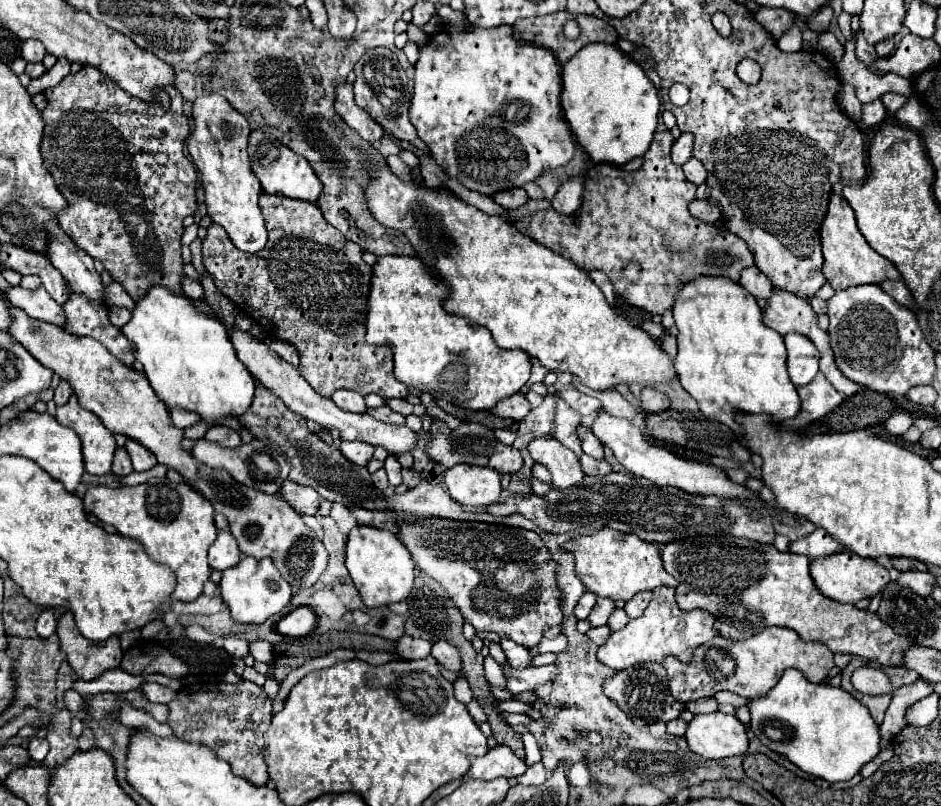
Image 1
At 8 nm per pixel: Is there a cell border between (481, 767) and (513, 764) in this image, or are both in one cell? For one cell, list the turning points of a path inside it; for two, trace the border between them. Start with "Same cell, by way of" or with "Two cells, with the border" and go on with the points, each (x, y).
Same cell, by way of (496, 756)

